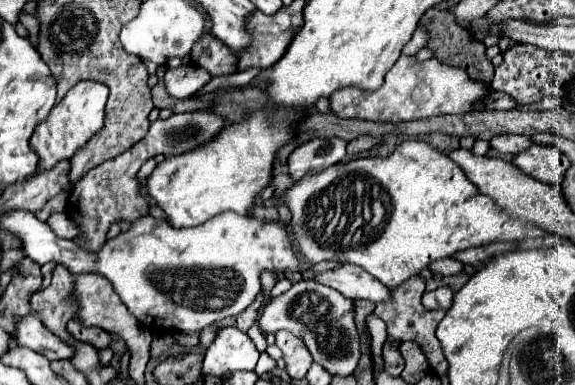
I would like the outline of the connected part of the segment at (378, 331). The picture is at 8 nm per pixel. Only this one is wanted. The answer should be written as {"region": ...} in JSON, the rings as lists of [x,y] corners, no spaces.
{"region":[[[368,315],[368,329],[372,333],[372,349],[376,353],[376,361],[378,361],[378,369],[382,369],[382,357],[380,357],[380,351],[382,351],[382,345],[384,345],[384,339],[386,339],[386,325],[374,317],[374,315]]]}

